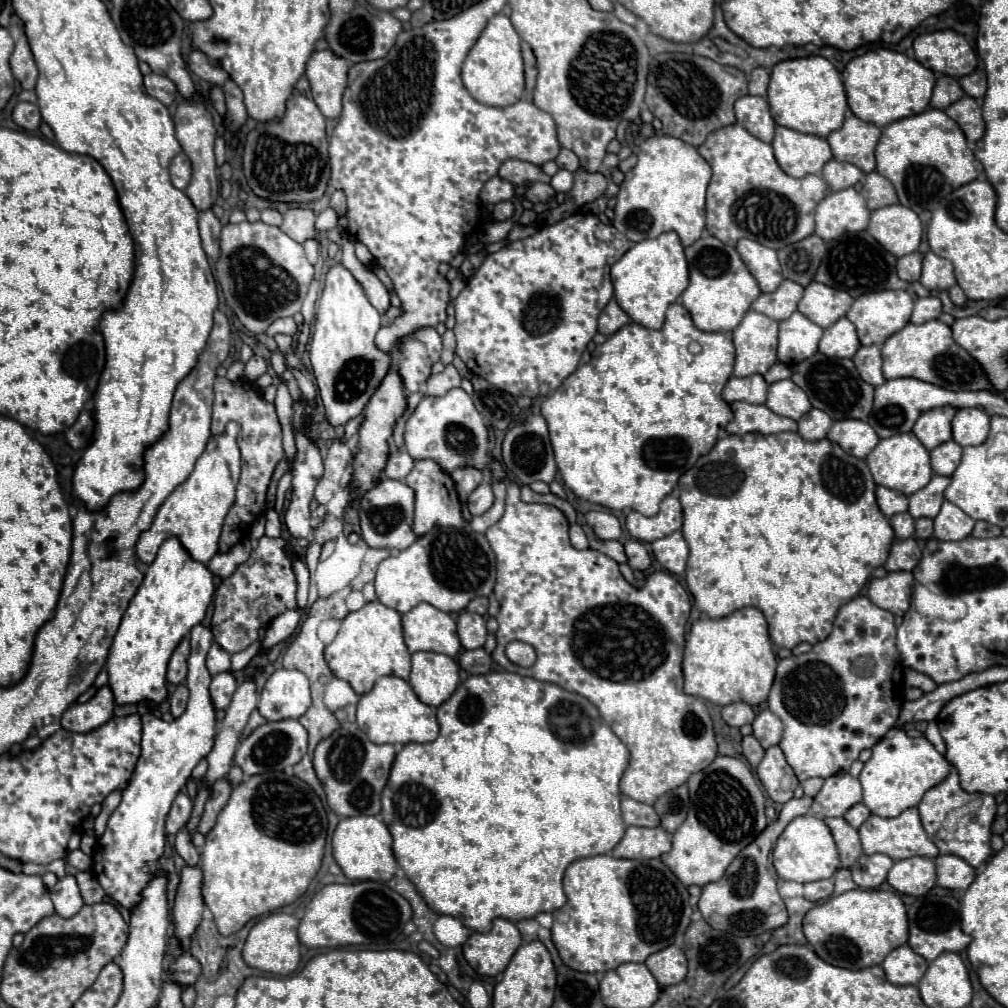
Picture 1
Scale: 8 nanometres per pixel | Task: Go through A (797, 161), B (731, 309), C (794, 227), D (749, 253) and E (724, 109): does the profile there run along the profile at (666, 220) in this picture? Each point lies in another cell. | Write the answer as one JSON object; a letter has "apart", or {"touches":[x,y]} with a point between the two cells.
{"A":"apart","B":{"touches":[695,240]},"C":{"touches":[707,186]},"D":"apart","E":{"touches":[680,139]}}

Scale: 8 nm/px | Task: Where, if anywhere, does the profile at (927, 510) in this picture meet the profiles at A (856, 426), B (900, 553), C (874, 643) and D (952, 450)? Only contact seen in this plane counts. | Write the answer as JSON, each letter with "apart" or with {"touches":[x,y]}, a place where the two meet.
{"A":"apart","B":"apart","C":"apart","D":{"touches":[943,475]}}

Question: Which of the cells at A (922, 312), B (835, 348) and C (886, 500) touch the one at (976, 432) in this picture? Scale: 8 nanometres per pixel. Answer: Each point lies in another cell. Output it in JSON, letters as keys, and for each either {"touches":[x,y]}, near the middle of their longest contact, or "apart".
{"A":"apart","B":"apart","C":"apart"}

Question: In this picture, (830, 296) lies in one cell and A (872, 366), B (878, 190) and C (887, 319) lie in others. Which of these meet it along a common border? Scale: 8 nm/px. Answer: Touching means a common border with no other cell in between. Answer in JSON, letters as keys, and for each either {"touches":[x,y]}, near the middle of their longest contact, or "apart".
{"A":"apart","B":"apart","C":{"touches":[850,307]}}

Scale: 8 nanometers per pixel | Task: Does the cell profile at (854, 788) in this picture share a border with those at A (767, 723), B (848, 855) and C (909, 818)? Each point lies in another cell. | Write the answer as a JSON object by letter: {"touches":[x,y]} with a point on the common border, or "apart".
{"A":"apart","B":{"touches":[833,816]},"C":"apart"}

